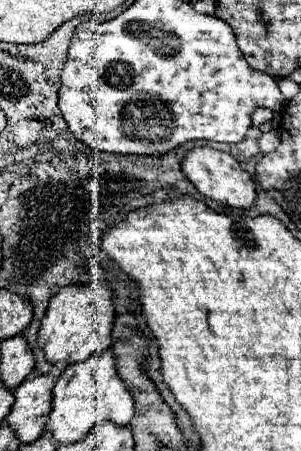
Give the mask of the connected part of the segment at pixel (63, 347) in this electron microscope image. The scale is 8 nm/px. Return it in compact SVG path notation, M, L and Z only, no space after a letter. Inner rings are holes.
M98 282L94 286L68 284L60 288L56 296L52 296L38 332L38 344L44 350L46 360L52 364L82 362L88 356L110 348L114 318L116 310L112 302L112 290L104 282Z

